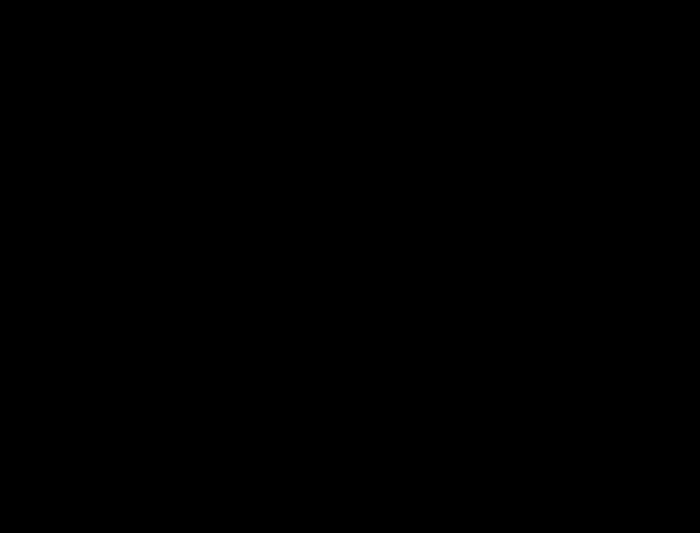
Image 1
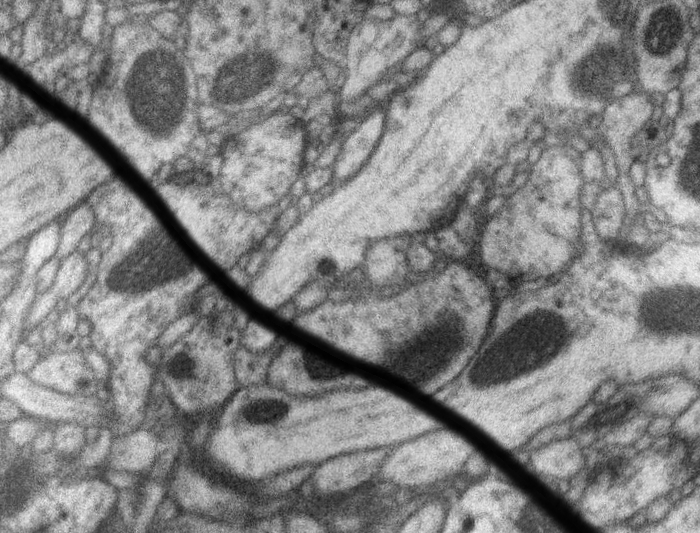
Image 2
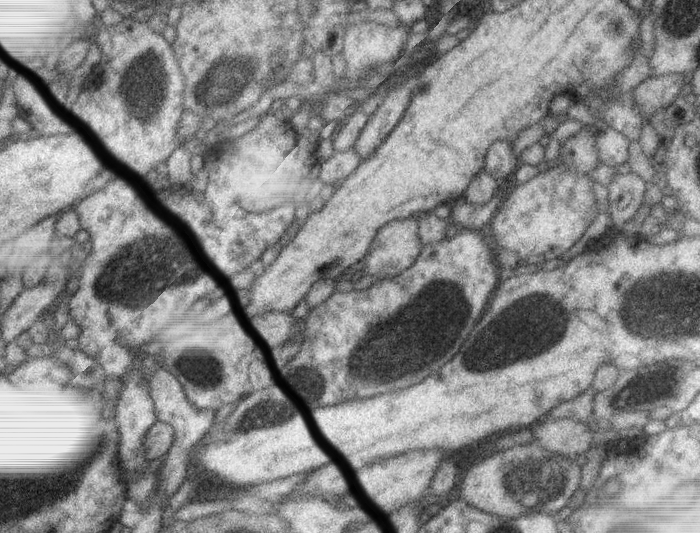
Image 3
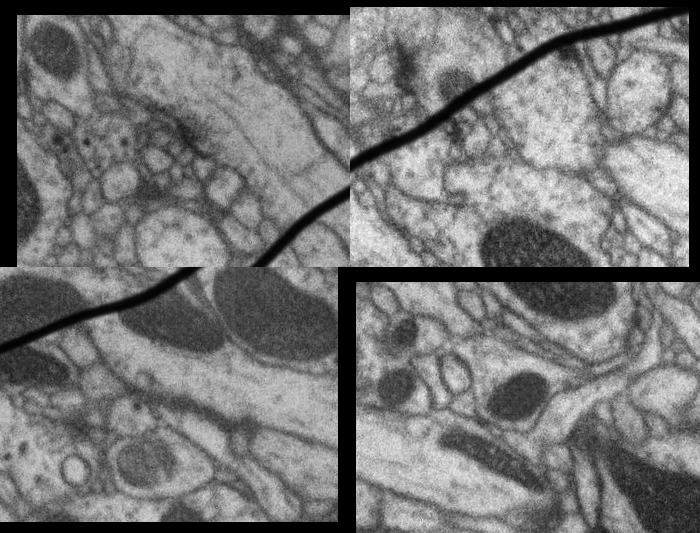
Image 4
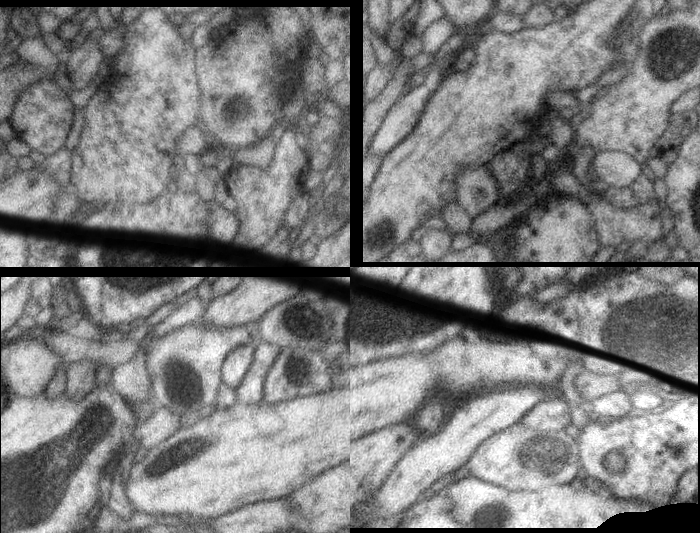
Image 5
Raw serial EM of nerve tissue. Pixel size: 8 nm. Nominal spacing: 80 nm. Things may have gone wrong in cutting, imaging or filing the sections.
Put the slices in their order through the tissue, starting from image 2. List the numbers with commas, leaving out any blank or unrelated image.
2, 3, 4, 5

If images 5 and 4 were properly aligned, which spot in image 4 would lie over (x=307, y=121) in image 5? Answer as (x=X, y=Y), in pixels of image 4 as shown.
(x=392, y=104)

